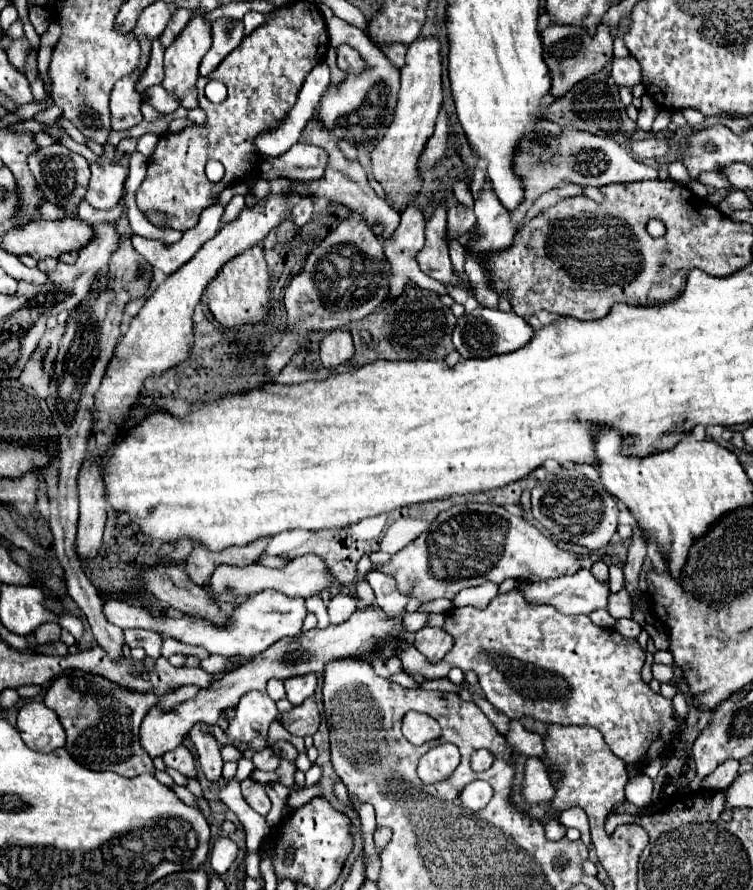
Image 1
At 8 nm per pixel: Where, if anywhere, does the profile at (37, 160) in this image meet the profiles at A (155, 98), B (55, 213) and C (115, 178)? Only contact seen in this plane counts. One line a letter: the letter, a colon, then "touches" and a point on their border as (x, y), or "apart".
A: apart
B: touches (57, 206)
C: touches (88, 181)

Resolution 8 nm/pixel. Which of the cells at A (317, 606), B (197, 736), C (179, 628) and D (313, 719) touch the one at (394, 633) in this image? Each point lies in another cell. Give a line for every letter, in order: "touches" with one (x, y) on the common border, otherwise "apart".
A: touches (323, 626)
B: touches (195, 724)
C: touches (274, 643)
D: apart

